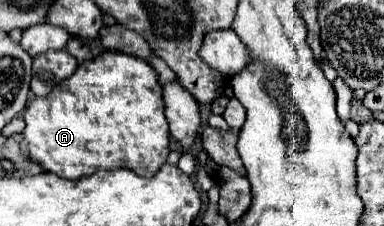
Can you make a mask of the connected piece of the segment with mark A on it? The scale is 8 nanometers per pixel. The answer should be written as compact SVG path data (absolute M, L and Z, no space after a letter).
M102 52L96 56L96 60L82 62L78 70L86 70L86 74L74 74L74 78L68 82L54 86L48 96L28 102L24 110L26 128L20 146L22 154L40 164L44 170L68 180L90 176L96 170L116 168L134 170L144 178L154 176L170 152L170 132L164 116L162 86L158 82L156 70L146 60L132 58L122 52Z

